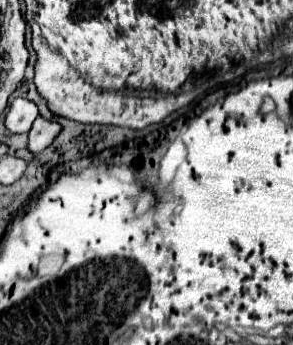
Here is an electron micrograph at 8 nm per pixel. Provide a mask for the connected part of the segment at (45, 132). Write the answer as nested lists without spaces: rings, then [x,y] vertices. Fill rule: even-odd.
[[[37,117],[29,135],[27,135],[27,149],[35,155],[39,151],[43,151],[45,147],[49,147],[53,143],[53,139],[59,135],[61,125],[57,121],[49,121],[43,117]]]

